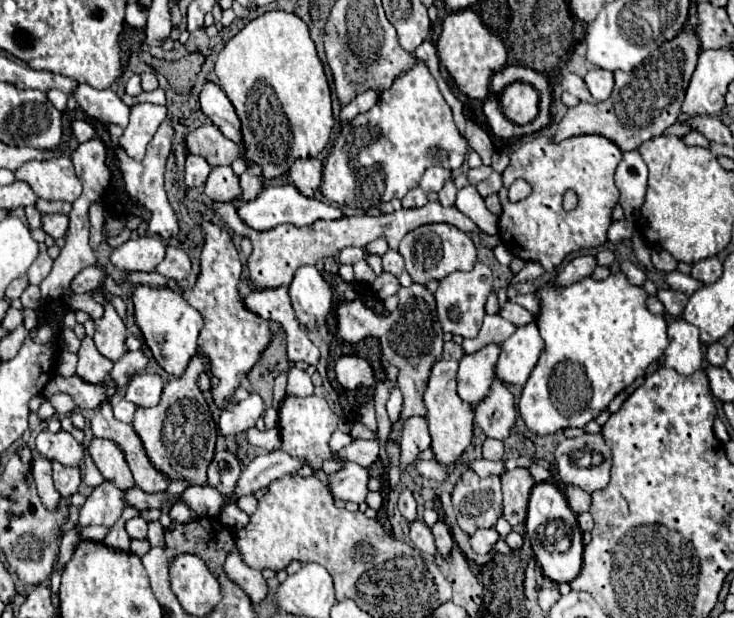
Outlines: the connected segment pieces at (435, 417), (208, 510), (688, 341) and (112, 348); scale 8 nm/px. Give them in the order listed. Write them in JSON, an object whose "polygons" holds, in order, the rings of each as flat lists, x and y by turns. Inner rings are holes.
{"polygons":[[[437,361,431,369,431,377,427,381,427,389,423,395,425,407,427,407,427,423,431,433,431,449,433,459,441,465,453,465,463,455,465,447,471,443,473,437,473,413,471,405,461,401,457,395,457,361]],[[193,485,181,493,181,501,187,503,199,517,215,517,215,513,221,511,223,495,209,485]],[[677,317,667,327,669,335,669,347,665,351,663,366,675,369,681,375,691,375,697,369,701,369,703,353,701,353,701,341,699,341,699,329,695,325,687,323,685,319]],[[105,303,103,319,95,321,95,337,93,339,95,339,99,353,111,361,117,361,127,351,127,347,125,347,127,327,111,303]]]}

